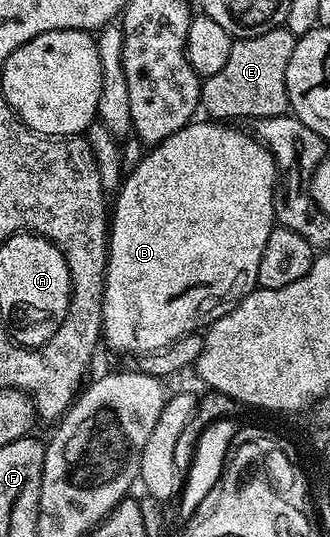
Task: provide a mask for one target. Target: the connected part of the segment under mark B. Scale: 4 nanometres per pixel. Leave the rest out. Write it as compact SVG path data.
M206 122L186 124L181 130L169 134L159 144L150 149L151 152L135 169L122 177L121 183L114 193L114 202L109 208L109 231L107 233L107 269L103 279L103 331L101 340L112 353L156 352L183 336L189 336L206 329L217 318L221 318L229 310L233 310L238 301L254 292L259 282L261 254L265 254L265 242L269 242L269 234L277 227L275 218L275 157L270 148L259 143L254 135L246 136L238 132L238 127L228 126L223 122Z

